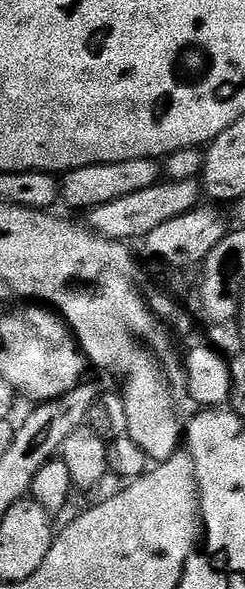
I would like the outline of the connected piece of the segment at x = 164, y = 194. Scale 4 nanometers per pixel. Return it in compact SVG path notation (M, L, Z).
M160 180L157 185L145 187L145 191L133 191L133 195L125 195L121 199L113 199L111 203L101 203L96 209L86 214L85 221L92 233L99 234L109 241L134 242L153 231L153 227L161 227L161 223L169 223L169 219L177 219L190 209L200 204L201 185L198 180L172 181Z

